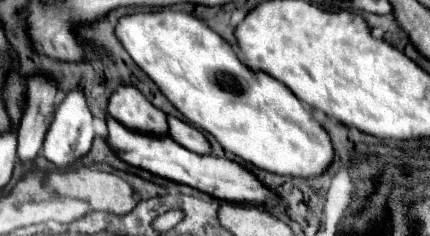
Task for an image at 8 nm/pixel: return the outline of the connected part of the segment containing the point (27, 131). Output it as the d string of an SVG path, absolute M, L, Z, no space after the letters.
M50 78L28 80L28 102L18 128L18 160L34 162L46 134L46 120L54 114L58 88Z

